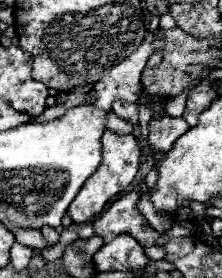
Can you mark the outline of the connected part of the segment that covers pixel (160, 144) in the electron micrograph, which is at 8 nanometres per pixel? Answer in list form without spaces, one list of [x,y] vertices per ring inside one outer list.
[[[162,114],[160,118],[150,122],[148,128],[148,144],[154,150],[160,152],[168,152],[172,148],[172,144],[188,130],[190,126],[186,124],[184,118],[172,118],[168,114]]]

